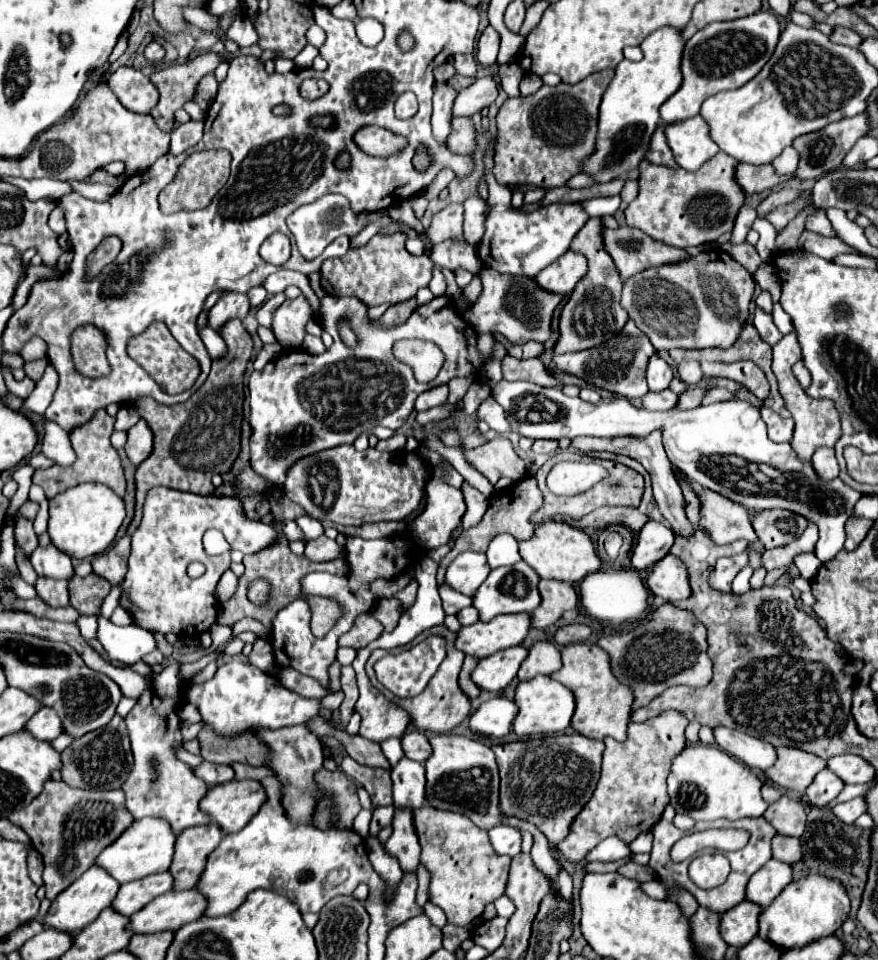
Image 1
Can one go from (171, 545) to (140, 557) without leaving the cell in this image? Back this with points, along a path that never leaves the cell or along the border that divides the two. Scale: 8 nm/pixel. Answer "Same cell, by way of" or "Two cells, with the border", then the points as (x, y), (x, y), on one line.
Same cell, by way of (146, 546)

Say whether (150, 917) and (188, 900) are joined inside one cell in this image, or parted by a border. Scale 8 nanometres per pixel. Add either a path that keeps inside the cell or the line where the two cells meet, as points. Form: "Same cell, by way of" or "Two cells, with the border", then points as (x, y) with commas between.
Same cell, by way of (155, 918)

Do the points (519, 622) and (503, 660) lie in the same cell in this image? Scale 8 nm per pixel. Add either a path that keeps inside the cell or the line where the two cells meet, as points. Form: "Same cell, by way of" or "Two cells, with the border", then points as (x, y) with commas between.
Two cells, with the border (479, 660), (485, 659), (486, 657), (489, 657), (490, 655), (497, 653), (498, 651), (521, 645)

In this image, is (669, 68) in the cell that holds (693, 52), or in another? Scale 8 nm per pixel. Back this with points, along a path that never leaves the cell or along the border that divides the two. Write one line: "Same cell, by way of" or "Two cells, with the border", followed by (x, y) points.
Two cells, with the border (661, 122), (660, 106), (678, 91), (683, 81), (681, 62), (687, 40)

